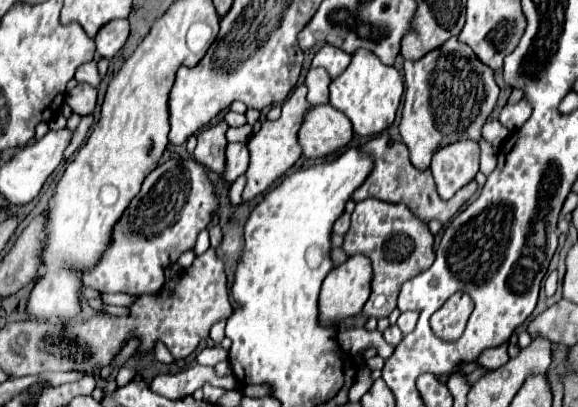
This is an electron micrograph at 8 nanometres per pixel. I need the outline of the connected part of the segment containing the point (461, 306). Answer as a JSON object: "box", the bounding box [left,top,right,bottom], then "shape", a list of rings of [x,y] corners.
{"box":[430,293,474,341],"shape":[[[454,293],[446,303],[444,307],[440,307],[432,319],[430,319],[430,325],[432,325],[432,331],[440,337],[440,339],[446,339],[446,341],[456,341],[464,327],[466,327],[466,321],[470,317],[474,309],[474,303],[470,299],[468,293]]]}

